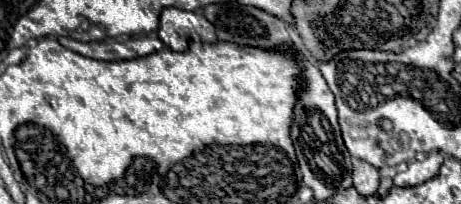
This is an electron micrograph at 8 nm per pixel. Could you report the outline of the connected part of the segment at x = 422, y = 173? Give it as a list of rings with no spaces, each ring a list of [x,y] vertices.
[[[431,152],[423,162],[417,162],[417,160],[411,162],[405,172],[399,172],[399,174],[393,178],[393,182],[395,182],[395,186],[401,186],[401,188],[423,184],[423,182],[431,180],[433,176],[437,176],[439,166],[443,164],[443,160],[445,160],[443,154]]]

